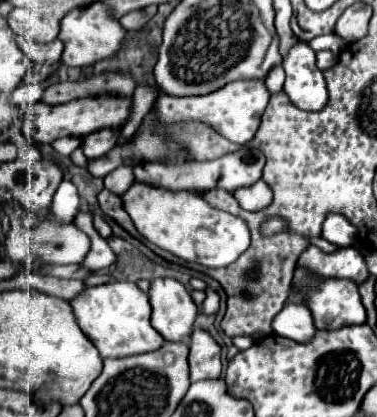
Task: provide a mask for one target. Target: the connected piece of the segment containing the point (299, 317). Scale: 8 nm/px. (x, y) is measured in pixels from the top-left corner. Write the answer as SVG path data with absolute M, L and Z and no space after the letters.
M287 303L271 321L273 333L281 337L289 337L293 341L309 341L315 333L313 317L305 305Z

